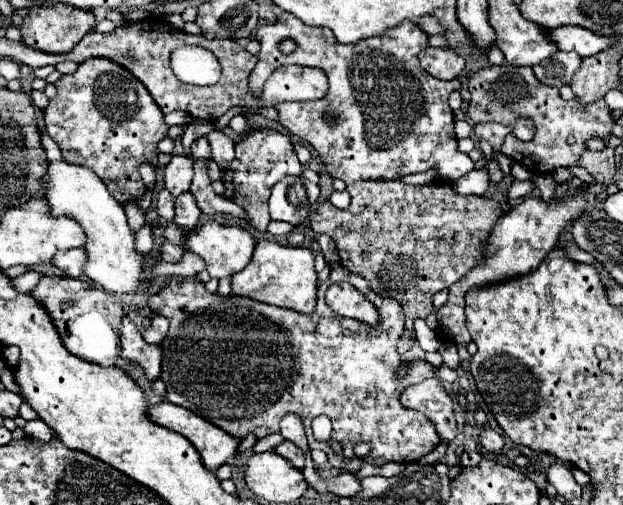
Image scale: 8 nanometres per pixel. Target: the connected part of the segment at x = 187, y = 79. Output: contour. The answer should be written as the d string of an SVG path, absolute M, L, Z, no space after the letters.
M196 45L174 49L170 55L170 67L183 83L206 86L218 81L221 66L212 51Z

